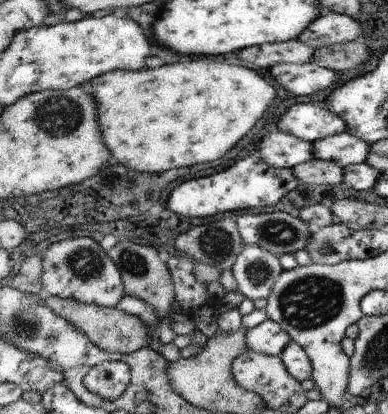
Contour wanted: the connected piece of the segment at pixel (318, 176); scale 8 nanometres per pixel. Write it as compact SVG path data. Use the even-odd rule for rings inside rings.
M312 158L291 168L300 183L309 185L340 185L343 168L335 162Z

